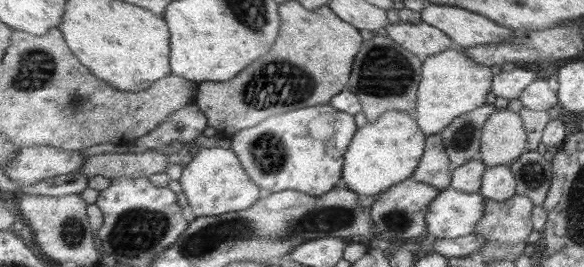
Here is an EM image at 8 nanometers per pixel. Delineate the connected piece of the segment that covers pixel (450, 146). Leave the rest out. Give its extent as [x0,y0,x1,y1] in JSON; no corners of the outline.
[439,103,494,169]

